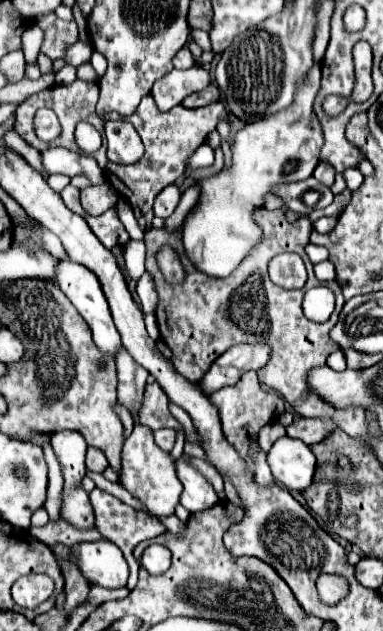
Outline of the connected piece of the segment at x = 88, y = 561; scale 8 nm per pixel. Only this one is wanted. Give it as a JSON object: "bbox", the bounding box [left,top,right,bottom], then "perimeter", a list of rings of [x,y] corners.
{"bbox":[70,541,128,589],"perimeter":[[[84,541],[70,549],[70,557],[76,559],[80,573],[90,585],[106,589],[120,589],[128,581],[128,563],[118,545],[112,541]]]}

